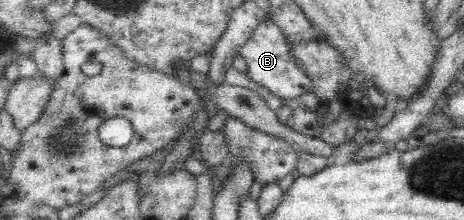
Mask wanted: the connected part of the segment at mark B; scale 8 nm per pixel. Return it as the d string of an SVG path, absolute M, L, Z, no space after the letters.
M267 19L260 22L249 41L244 42L244 46L240 47L239 55L246 61L244 82L250 80L268 90L272 96L283 99L297 99L302 94L309 93L310 80L308 76L290 61L284 35L273 22Z

